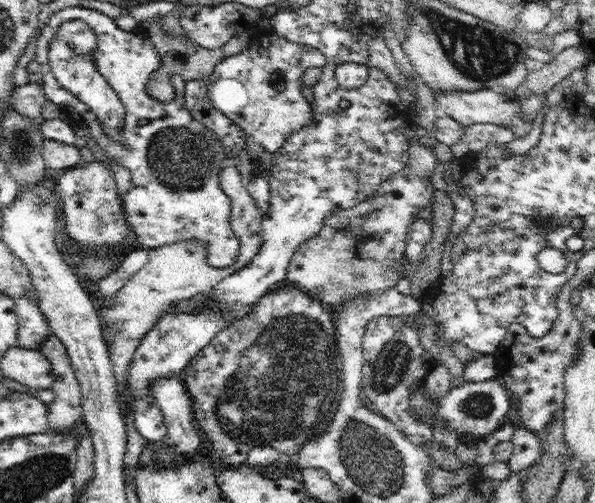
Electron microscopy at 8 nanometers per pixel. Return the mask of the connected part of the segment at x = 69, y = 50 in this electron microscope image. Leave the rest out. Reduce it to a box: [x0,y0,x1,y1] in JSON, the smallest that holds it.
[47,20,124,142]

